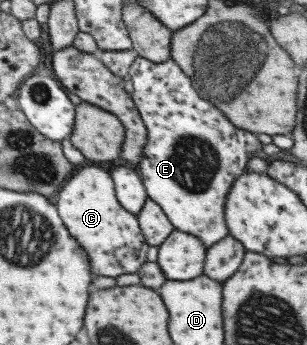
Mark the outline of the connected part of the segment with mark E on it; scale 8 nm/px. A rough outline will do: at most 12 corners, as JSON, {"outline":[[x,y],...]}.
{"outline":[[137,56],[136,163],[174,230],[227,236],[231,184],[262,149],[173,60]]}

